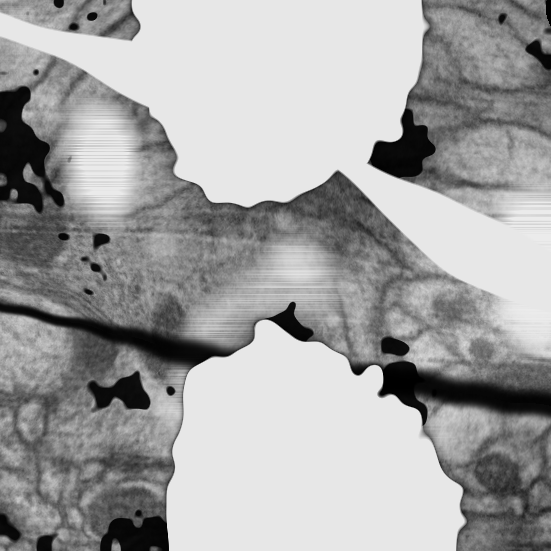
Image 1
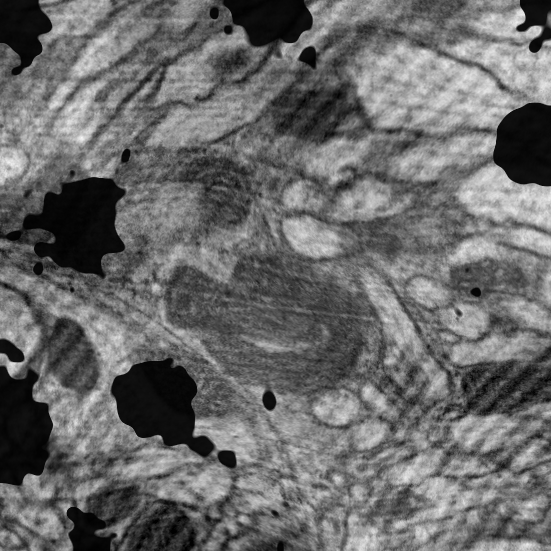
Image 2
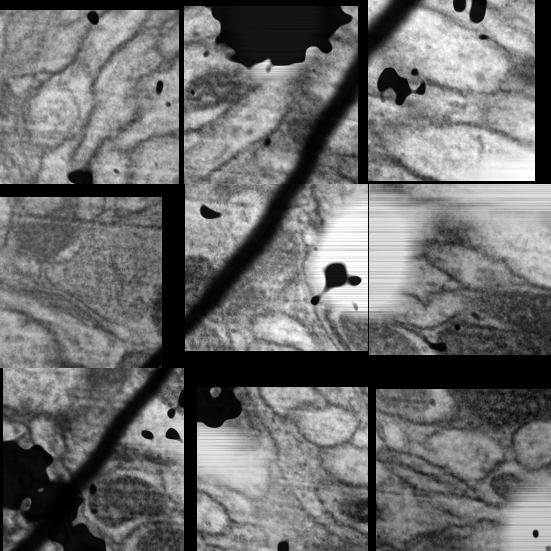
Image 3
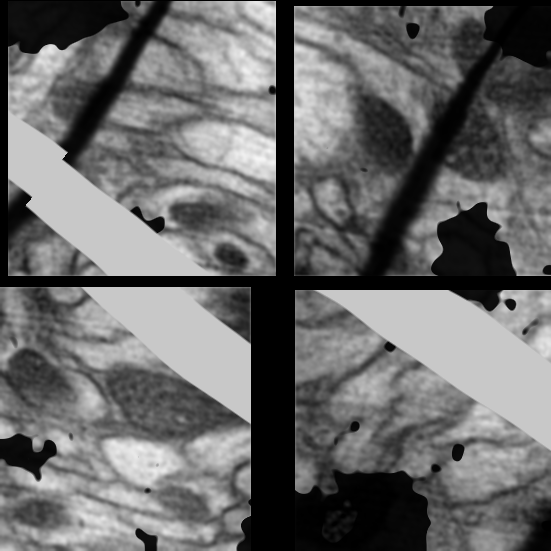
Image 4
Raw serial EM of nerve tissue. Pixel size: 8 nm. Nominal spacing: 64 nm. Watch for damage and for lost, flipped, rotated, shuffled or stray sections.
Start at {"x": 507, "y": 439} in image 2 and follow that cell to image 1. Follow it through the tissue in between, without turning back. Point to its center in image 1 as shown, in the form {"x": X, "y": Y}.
{"x": 462, "y": 433}

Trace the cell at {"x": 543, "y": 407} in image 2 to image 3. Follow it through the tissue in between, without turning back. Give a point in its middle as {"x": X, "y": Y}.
{"x": 536, "y": 447}

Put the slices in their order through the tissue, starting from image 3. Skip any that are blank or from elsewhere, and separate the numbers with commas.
3, 1, 4, 2

